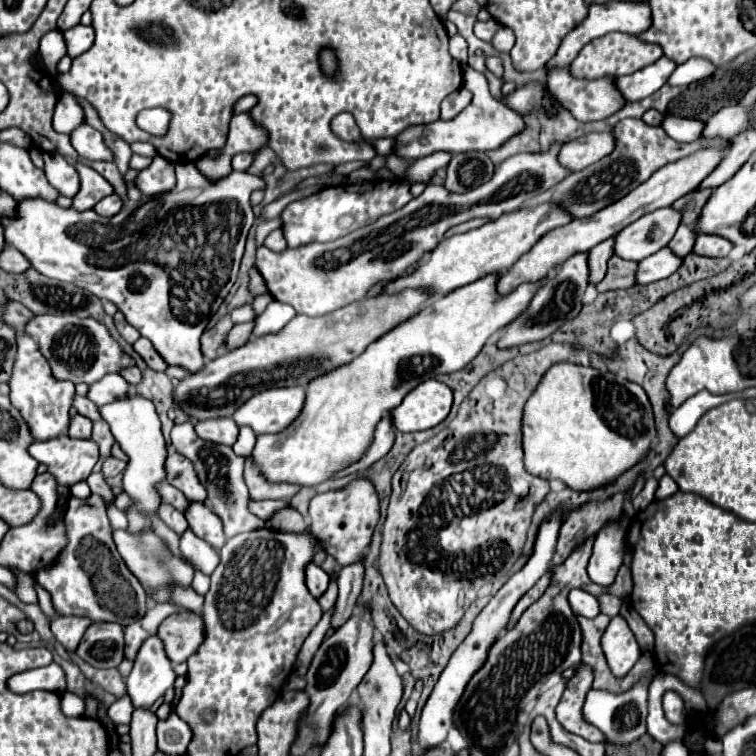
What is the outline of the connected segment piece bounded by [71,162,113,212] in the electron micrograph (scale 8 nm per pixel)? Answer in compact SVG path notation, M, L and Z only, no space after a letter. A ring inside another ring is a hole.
M77 162L77 172L81 178L81 190L73 196L73 208L83 212L83 210L91 210L101 198L109 196L113 192L111 184L107 184L99 172L95 172L93 168L89 168L83 162Z

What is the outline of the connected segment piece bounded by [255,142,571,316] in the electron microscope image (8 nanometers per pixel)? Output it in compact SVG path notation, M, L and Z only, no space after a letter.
M553 142L547 152L525 152L511 156L495 168L489 182L463 194L451 194L443 186L429 184L423 194L407 202L407 206L385 214L373 224L353 230L355 234L347 234L345 238L333 242L311 242L297 248L285 248L283 252L273 252L259 246L255 266L263 274L275 300L291 304L297 314L329 314L351 302L363 300L373 284L403 274L407 266L417 262L425 252L431 252L449 228L481 216L495 220L503 212L519 210L525 200L559 184L567 174L571 174L571 170L557 160L561 146L563 142Z

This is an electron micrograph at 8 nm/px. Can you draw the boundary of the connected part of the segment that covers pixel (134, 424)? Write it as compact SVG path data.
M129 396L129 398L121 398L119 402L101 406L99 414L111 426L115 440L121 444L123 452L129 456L129 464L125 468L125 478L123 478L123 488L137 504L127 510L127 514L129 514L129 528L127 530L139 532L139 530L151 528L151 522L145 518L145 512L157 514L157 508L161 504L161 498L159 498L159 494L155 494L153 486L157 482L165 480L163 458L167 456L165 440L161 434L161 422L155 412L155 406L153 406L153 402L149 402L141 396Z

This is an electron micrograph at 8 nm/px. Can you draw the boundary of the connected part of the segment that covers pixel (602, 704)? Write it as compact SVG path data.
M643 676L639 678L627 692L623 694L613 694L607 690L597 690L591 688L587 692L585 704L583 704L583 718L591 726L599 728L603 732L605 744L617 744L617 746L627 746L641 738L647 732L647 688L649 688L649 678Z

